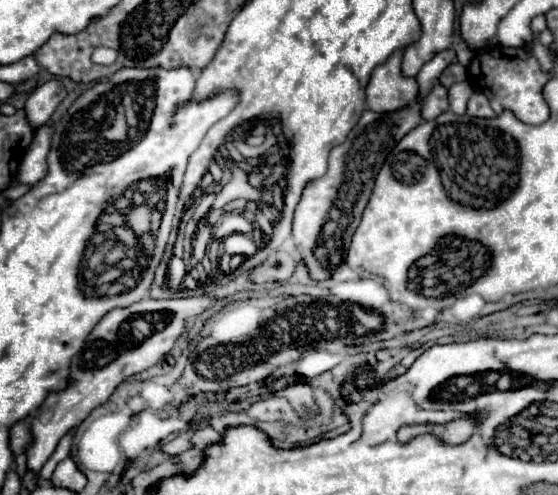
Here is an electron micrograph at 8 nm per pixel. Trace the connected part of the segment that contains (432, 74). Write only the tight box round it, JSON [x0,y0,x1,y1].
[416,50,454,96]

